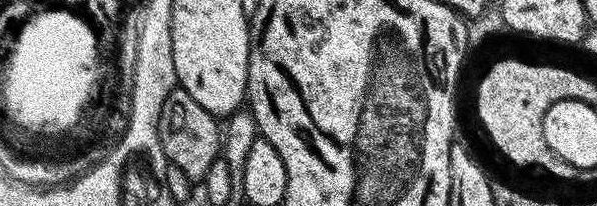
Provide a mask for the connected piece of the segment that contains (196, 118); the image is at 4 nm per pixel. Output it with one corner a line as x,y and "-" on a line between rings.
178,87
171,91
171,95
167,95
163,111
159,111
157,130
166,162
179,167
179,171
183,171
183,175
187,175
190,181
204,182
211,163
215,163
222,156
223,129
218,118
199,107
199,103
195,103
195,99
191,99
185,89

